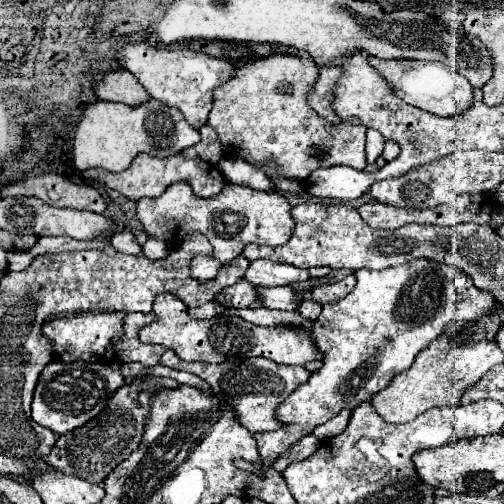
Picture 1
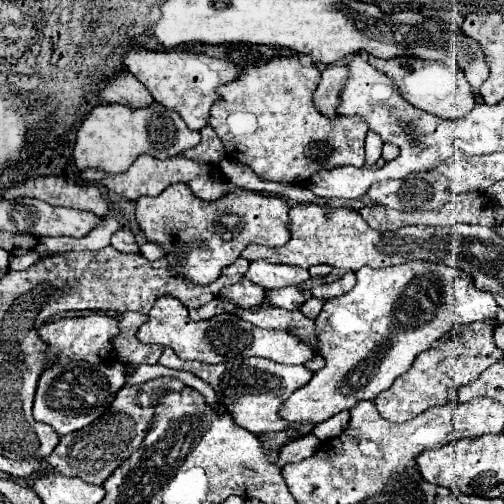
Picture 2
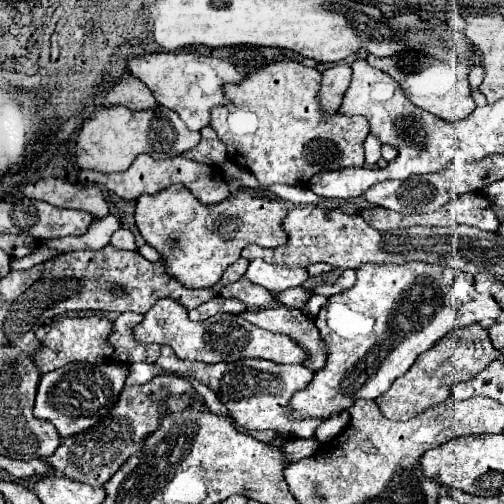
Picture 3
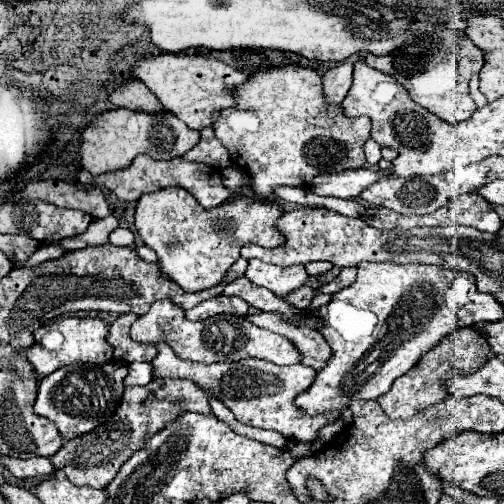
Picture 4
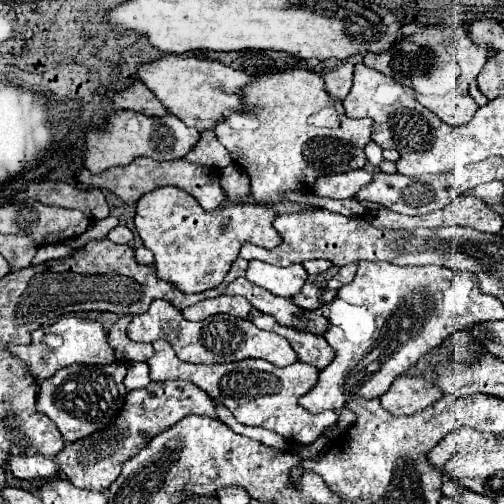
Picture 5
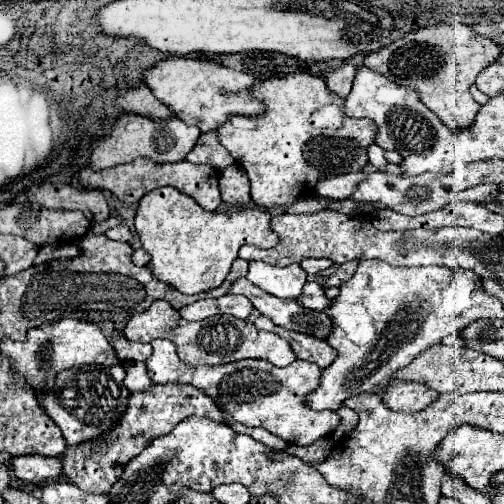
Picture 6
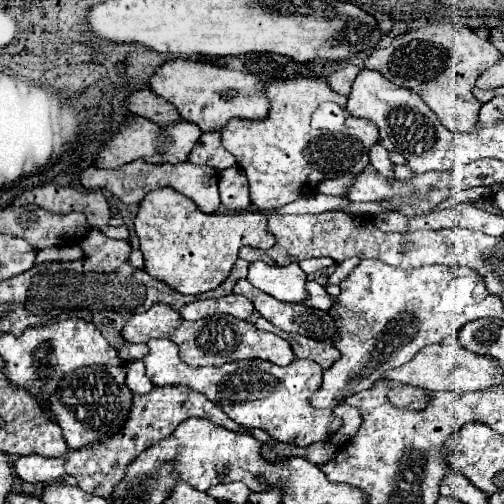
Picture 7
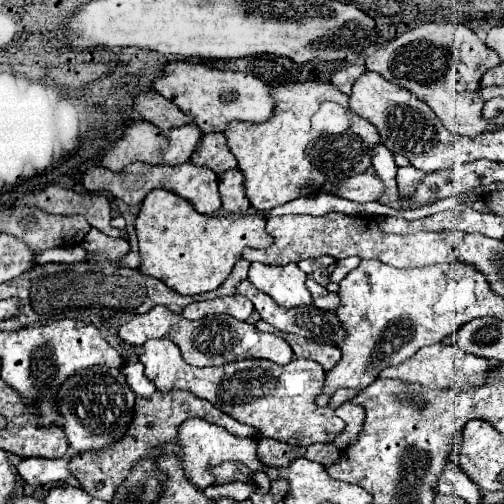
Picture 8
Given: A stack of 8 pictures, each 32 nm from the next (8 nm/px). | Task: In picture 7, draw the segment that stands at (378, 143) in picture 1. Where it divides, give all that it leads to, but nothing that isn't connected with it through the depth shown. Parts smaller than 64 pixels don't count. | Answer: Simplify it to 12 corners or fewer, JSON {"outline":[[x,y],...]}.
{"outline":[[380,144],[370,150],[370,164],[390,179],[394,177],[388,150]]}

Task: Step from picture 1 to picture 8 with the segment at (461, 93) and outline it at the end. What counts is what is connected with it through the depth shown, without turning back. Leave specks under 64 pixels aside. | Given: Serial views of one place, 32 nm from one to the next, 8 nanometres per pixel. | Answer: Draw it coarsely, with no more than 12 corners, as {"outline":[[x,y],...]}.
{"outline":[[424,24],[366,58],[444,126],[488,128],[500,56],[464,24]]}

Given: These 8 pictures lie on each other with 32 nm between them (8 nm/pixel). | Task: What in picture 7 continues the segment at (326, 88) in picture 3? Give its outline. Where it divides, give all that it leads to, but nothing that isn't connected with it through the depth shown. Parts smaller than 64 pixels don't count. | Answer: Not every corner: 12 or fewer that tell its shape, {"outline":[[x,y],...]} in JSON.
{"outline":[[346,66],[328,76],[328,86],[344,96],[360,72],[358,66]]}

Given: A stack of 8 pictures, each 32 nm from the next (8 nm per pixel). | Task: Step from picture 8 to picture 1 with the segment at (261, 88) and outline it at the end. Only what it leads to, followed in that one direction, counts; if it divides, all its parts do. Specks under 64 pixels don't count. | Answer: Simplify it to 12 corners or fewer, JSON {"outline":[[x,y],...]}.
{"outline":[[190,48],[116,52],[146,92],[206,124],[234,66]]}

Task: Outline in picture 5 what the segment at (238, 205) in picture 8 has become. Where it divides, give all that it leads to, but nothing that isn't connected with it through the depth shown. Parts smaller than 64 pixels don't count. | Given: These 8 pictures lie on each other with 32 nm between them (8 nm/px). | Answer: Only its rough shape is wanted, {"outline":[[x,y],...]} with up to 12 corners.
{"outline":[[230,164],[220,184],[230,202],[250,200],[250,178]]}

